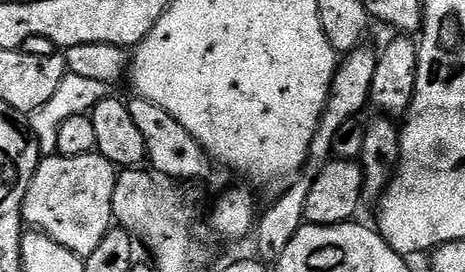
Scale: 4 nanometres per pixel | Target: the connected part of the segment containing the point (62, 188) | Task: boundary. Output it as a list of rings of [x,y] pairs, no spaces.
[[[93,152],[86,156],[55,156],[41,157],[40,166],[34,172],[30,180],[30,188],[24,197],[24,221],[31,229],[40,230],[46,236],[58,240],[70,252],[87,256],[102,244],[102,240],[113,229],[112,197],[116,187],[117,167],[110,160],[106,160],[99,152]]]

